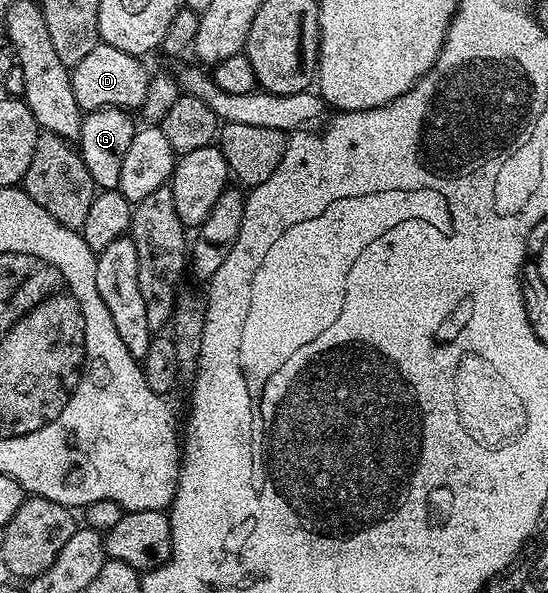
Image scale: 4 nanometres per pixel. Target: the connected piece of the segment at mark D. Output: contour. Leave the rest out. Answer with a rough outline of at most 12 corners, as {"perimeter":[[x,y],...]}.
{"perimeter":[[99,43],[71,69],[83,113],[142,109],[144,61]]}

